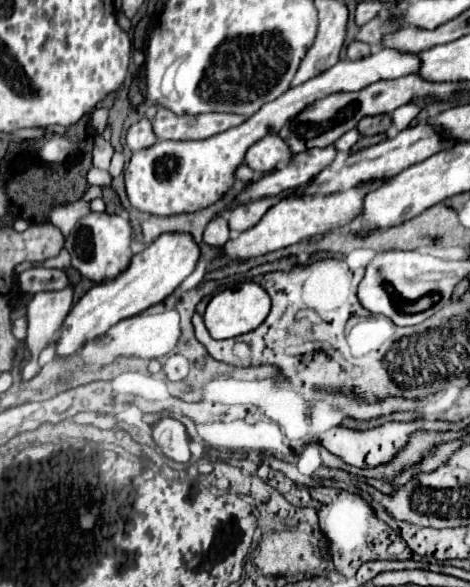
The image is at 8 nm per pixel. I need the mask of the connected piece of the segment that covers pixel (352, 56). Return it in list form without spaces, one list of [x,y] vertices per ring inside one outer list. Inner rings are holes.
[[[353,42],[347,48],[347,58],[349,60],[359,60],[359,58],[365,58],[369,54],[371,54],[371,48],[365,42]]]

